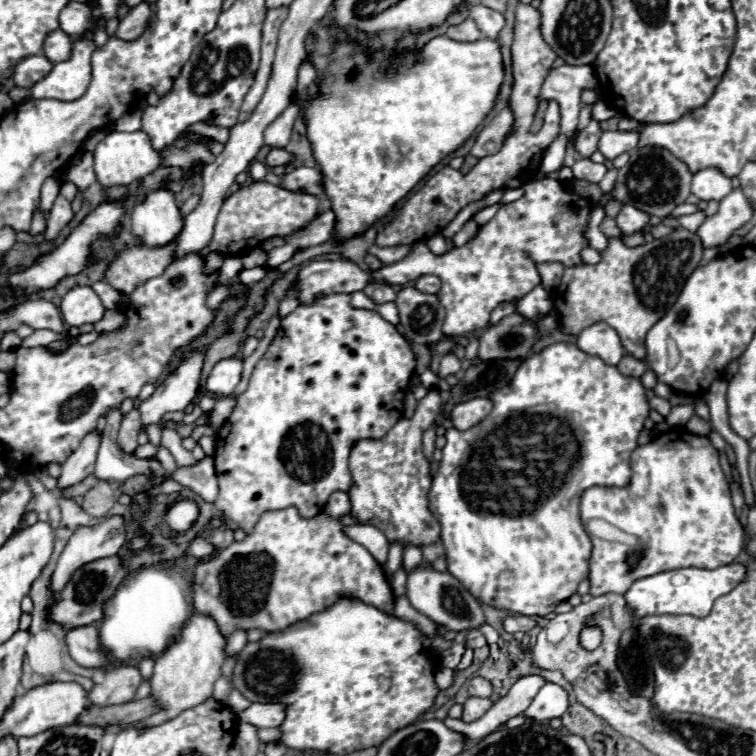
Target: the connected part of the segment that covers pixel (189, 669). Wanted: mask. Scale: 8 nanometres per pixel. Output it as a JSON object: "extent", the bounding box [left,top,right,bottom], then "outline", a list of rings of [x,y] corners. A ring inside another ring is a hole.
{"extent":[134,612,226,728],"outline":[[[194,612],[188,618],[188,624],[184,624],[180,640],[174,642],[170,648],[166,648],[162,656],[156,660],[150,684],[152,684],[152,696],[156,696],[158,706],[162,706],[160,712],[152,714],[142,722],[136,722],[134,726],[144,728],[144,726],[162,724],[178,716],[182,710],[198,706],[206,698],[210,698],[214,690],[214,682],[222,674],[220,668],[226,658],[224,648],[226,648],[226,636],[220,632],[220,628],[216,628],[216,620],[212,620],[212,616]]]}

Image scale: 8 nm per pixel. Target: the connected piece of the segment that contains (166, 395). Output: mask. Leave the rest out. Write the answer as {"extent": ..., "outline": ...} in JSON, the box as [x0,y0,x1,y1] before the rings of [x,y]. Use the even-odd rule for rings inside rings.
{"extent":[138,352,202,426],"outline":[[[188,352],[182,364],[172,374],[168,374],[162,384],[158,384],[156,392],[138,408],[144,426],[160,424],[166,412],[184,410],[194,400],[198,392],[202,362],[202,352]]]}

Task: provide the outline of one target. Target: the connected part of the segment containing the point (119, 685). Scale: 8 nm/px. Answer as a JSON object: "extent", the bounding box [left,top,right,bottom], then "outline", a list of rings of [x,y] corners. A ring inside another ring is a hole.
{"extent":[88,666,140,706],"outline":[[[118,666],[104,672],[104,680],[94,684],[88,692],[88,700],[96,706],[112,706],[134,700],[140,686],[140,672],[136,666]]]}

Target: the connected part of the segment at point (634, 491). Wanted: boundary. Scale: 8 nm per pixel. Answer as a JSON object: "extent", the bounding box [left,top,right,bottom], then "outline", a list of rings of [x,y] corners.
{"extent":[580,428,744,596],"outline":[[[674,428],[650,440],[644,446],[638,446],[632,452],[632,478],[626,488],[602,488],[594,486],[582,494],[580,500],[582,522],[590,522],[592,518],[602,518],[620,530],[638,538],[632,546],[620,542],[602,542],[600,538],[592,538],[594,550],[590,558],[590,594],[600,596],[606,592],[624,594],[630,584],[638,578],[652,576],[664,570],[676,568],[718,568],[734,562],[734,558],[744,548],[744,528],[738,522],[734,506],[730,504],[730,488],[728,480],[720,468],[718,450],[710,444],[706,436],[696,436],[686,428]]]}

